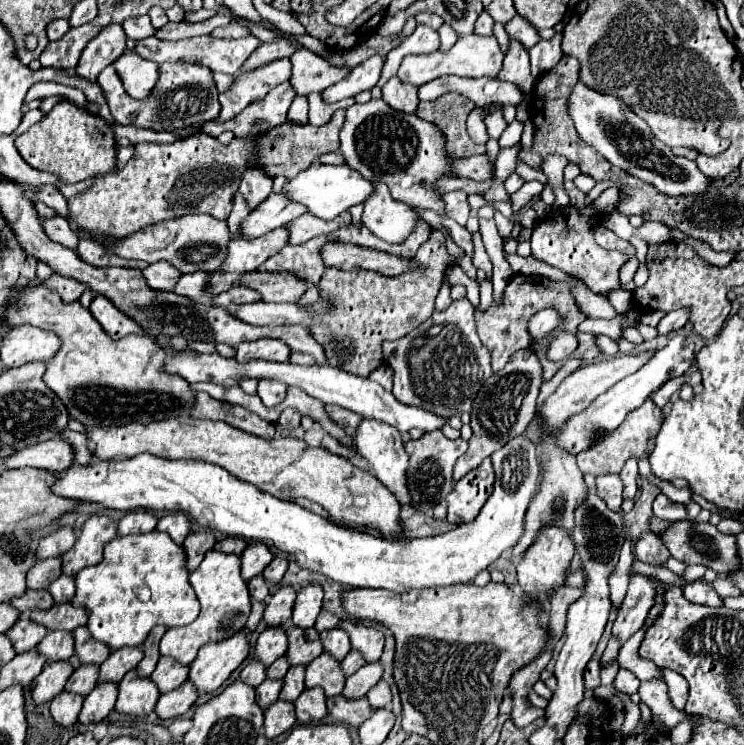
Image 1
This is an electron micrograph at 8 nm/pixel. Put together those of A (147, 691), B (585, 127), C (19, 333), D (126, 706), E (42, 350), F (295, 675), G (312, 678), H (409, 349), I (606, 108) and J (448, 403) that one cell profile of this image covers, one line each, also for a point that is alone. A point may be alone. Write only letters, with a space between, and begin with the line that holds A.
A D
B I
C E
F
G
H J

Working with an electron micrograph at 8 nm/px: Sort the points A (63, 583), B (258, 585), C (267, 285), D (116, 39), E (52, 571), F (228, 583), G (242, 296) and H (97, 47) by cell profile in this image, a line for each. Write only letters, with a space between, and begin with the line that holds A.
A
B
C
D H
E
F
G

